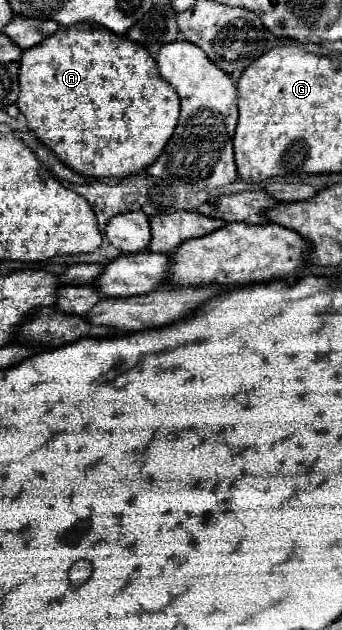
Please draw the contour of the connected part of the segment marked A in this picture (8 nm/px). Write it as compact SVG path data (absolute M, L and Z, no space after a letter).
M77 24L77 26L71 26L71 28L61 26L51 38L45 38L37 46L27 48L23 58L21 58L21 68L19 68L19 88L21 88L21 92L19 92L17 106L29 122L29 130L47 148L51 148L53 154L65 166L69 166L77 174L83 174L83 176L89 176L89 178L125 178L125 176L139 174L143 170L147 170L147 166L151 166L151 162L155 162L155 158L163 152L163 146L171 138L180 114L179 96L175 94L173 86L167 86L167 82L163 82L163 78L159 78L159 70L155 66L155 60L153 60L151 54L147 54L147 50L143 46L139 46L137 42L131 42L127 36L117 36L117 34L107 32L103 28L91 28L91 26L85 26L85 24Z

